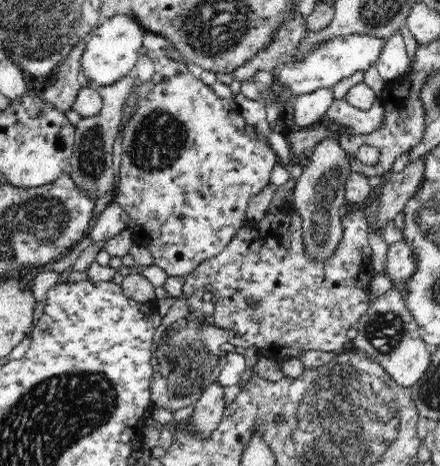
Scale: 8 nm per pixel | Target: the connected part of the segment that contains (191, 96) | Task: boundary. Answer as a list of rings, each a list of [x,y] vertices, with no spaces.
[[[178,74],[168,78],[166,82],[154,84],[152,90],[138,102],[134,102],[132,111],[127,111],[128,124],[123,132],[122,160],[120,166],[120,183],[116,195],[116,202],[120,204],[129,215],[128,230],[134,230],[140,234],[140,240],[146,242],[149,238],[151,242],[140,244],[150,249],[154,257],[154,264],[166,271],[168,277],[178,277],[183,279],[190,275],[195,268],[210,257],[216,256],[222,249],[236,236],[237,230],[247,223],[246,212],[250,198],[260,192],[266,184],[270,183],[270,175],[274,165],[279,160],[276,152],[269,145],[268,140],[262,140],[251,125],[240,115],[240,111],[233,102],[233,98],[226,99],[216,96],[211,85],[202,82],[201,78],[196,78],[192,74]]]

